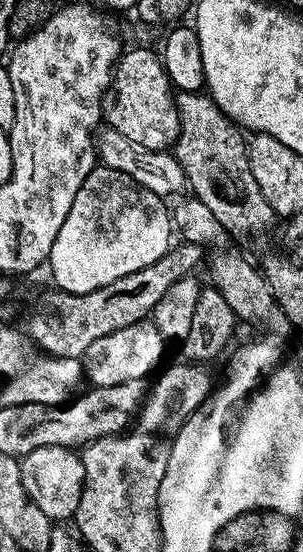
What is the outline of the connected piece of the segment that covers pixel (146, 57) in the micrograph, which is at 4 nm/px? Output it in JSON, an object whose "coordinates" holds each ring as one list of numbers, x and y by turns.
{"coordinates":[[134,48,131,50,123,51,122,55,118,58,118,63,114,65,114,78,110,81,108,90,102,99,102,118,103,121,111,128,120,134,124,134,124,138,128,138,128,142,136,142,136,146,144,146,144,150,156,150,157,152,164,152,173,149,174,144,178,141,178,131,180,130,180,118,178,117,178,102,176,99,176,89,171,84,166,68,162,65,161,55,157,51,154,52,150,48]]}

